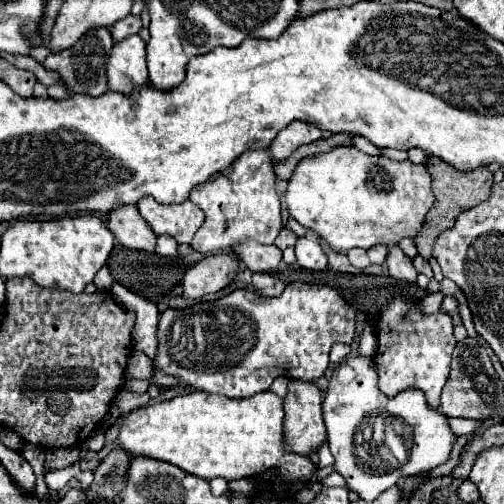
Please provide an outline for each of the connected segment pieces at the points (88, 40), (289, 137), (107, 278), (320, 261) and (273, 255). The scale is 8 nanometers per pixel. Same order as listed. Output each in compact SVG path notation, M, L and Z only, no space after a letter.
M105 27L95 29L95 31L87 33L85 37L81 37L73 49L51 53L43 61L43 67L59 73L61 83L69 89L69 93L83 93L89 97L99 97L109 91L109 87L107 87L107 59L109 59L111 47L113 47L113 39L111 39L109 29L105 29Z
M295 121L295 123L289 123L283 131L279 131L279 135L273 139L269 151L273 155L273 161L285 161L299 145L313 143L321 137L323 137L323 131L317 129L315 125Z
M101 267L101 269L99 269L99 273L95 275L93 283L97 285L97 289L99 289L99 291L109 291L109 289L111 289L111 283L113 283L113 277L111 277L109 269L107 269L107 267Z
M301 237L301 239L297 239L295 253L297 253L297 263L301 267L305 267L305 269L323 271L327 267L327 255L325 255L325 251L323 251L319 241Z
M255 241L235 243L233 253L255 273L273 271L281 261L281 251L275 245L261 245Z

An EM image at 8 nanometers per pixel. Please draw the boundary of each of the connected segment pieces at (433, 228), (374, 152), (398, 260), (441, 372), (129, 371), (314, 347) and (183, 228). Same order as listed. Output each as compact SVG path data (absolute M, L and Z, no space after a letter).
M431 157L429 163L427 163L427 167L429 167L429 173L433 177L433 193L435 193L437 201L431 207L431 211L427 213L427 221L425 221L423 229L419 231L419 235L415 237L415 243L417 243L419 255L425 257L425 259L431 259L435 239L445 229L451 229L455 225L457 215L461 211L465 211L465 209L475 207L479 201L489 199L491 187L493 187L493 173L487 167L479 167L479 169L473 169L473 171L457 171L455 167L451 167L449 163L445 163L439 157Z
M360 135L350 136L353 146L355 146L360 151L367 153L372 156L378 156L381 152L381 149L373 145L369 140L361 137Z
M401 247L389 249L389 255L387 255L385 263L387 263L387 269L389 269L391 277L407 281L407 283L415 283L417 281L417 271L415 271L411 259L401 251Z
M401 297L389 303L387 309L381 313L377 337L379 349L375 355L375 363L379 371L379 389L387 397L395 397L397 393L411 387L419 389L425 393L427 405L431 405L431 409L437 409L443 385L449 377L451 353L455 349L451 317L441 311L433 315L423 315L419 301Z
M133 351L125 369L125 376L132 379L149 380L152 370L152 361L143 352Z
M289 283L283 291L281 297L275 297L275 299L269 299L269 297L263 297L263 295L257 295L249 289L235 289L233 293L217 299L217 301L205 301L201 303L201 309L187 309L187 311L179 311L179 309L167 309L161 313L161 319L159 319L159 349L157 349L157 357L155 357L155 365L169 373L169 375L175 375L177 379L181 379L183 383L189 383L193 385L195 389L199 391L207 391L207 393L217 393L217 395L225 395L225 397L251 397L255 393L261 393L261 391L267 391L273 383L273 379L277 377L287 377L287 379L301 379L301 381L315 381L319 379L325 369L329 367L329 349L333 343L347 343L351 345L353 339L355 339L355 309L351 305L345 303L345 299L331 287L327 285L315 285L315 283Z
M147 195L139 199L137 207L155 235L171 235L177 243L191 243L205 219L203 211L189 199L179 205L161 205Z

